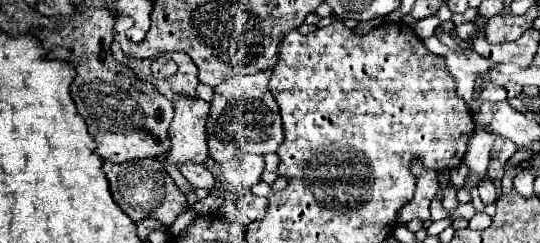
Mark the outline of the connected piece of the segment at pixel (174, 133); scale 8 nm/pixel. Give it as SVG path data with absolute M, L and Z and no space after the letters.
M180 97L174 101L174 121L168 129L172 149L166 155L168 163L204 163L208 159L206 119L210 105L202 99Z

